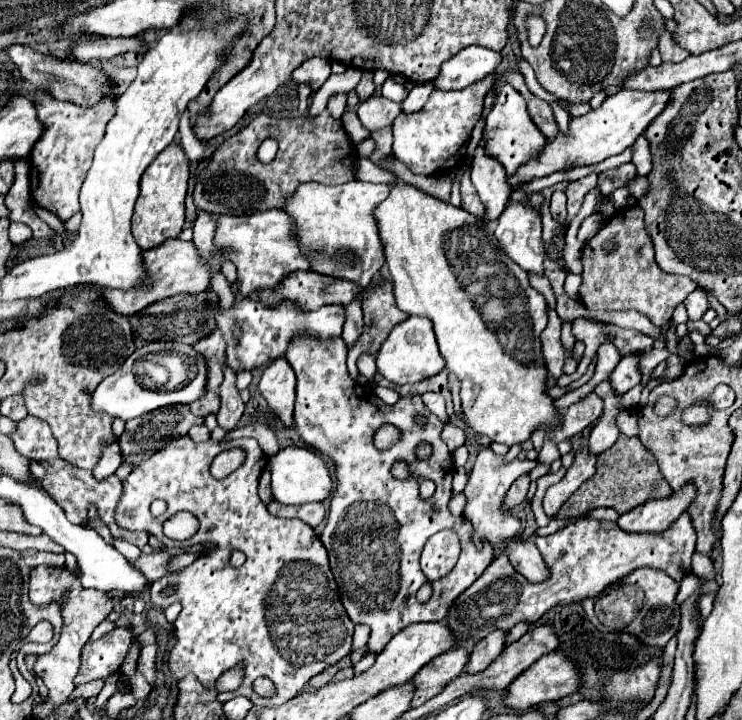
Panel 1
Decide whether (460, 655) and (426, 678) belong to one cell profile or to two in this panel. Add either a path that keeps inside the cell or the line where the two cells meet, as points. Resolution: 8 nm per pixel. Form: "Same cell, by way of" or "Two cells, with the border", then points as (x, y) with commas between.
Same cell, by way of (442, 670)

